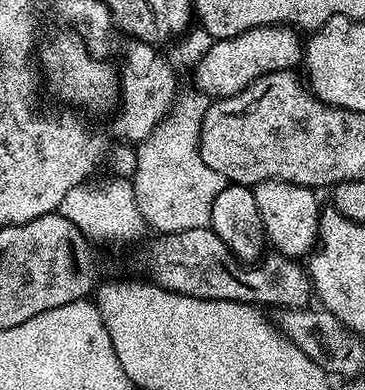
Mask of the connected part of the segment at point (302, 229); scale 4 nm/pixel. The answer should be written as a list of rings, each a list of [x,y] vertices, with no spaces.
[[[270,179],[254,184],[257,209],[261,209],[263,233],[276,252],[292,257],[307,257],[314,252],[319,241],[319,213],[321,202],[314,190],[280,179]]]

